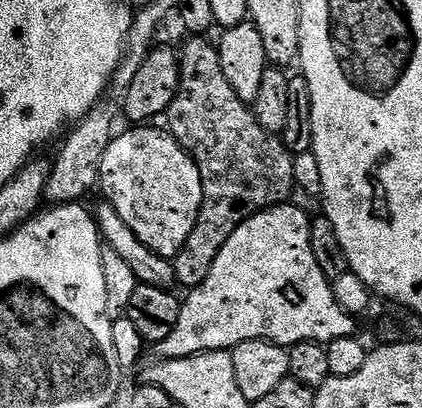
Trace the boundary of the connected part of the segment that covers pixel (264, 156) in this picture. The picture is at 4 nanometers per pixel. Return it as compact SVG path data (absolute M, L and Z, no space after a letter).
M187 40L183 46L183 54L179 58L179 90L165 115L166 129L183 145L183 149L190 154L199 166L203 181L203 203L201 212L197 216L197 224L185 240L181 252L174 256L175 280L181 287L187 286L188 291L196 290L209 276L209 268L213 260L221 252L221 248L233 236L233 232L246 218L251 218L258 210L266 210L268 206L282 206L288 201L297 187L293 176L295 159L287 151L287 147L276 135L265 132L261 124L257 124L254 109L233 92L229 80L225 80L225 72L221 72L219 51L207 40Z

